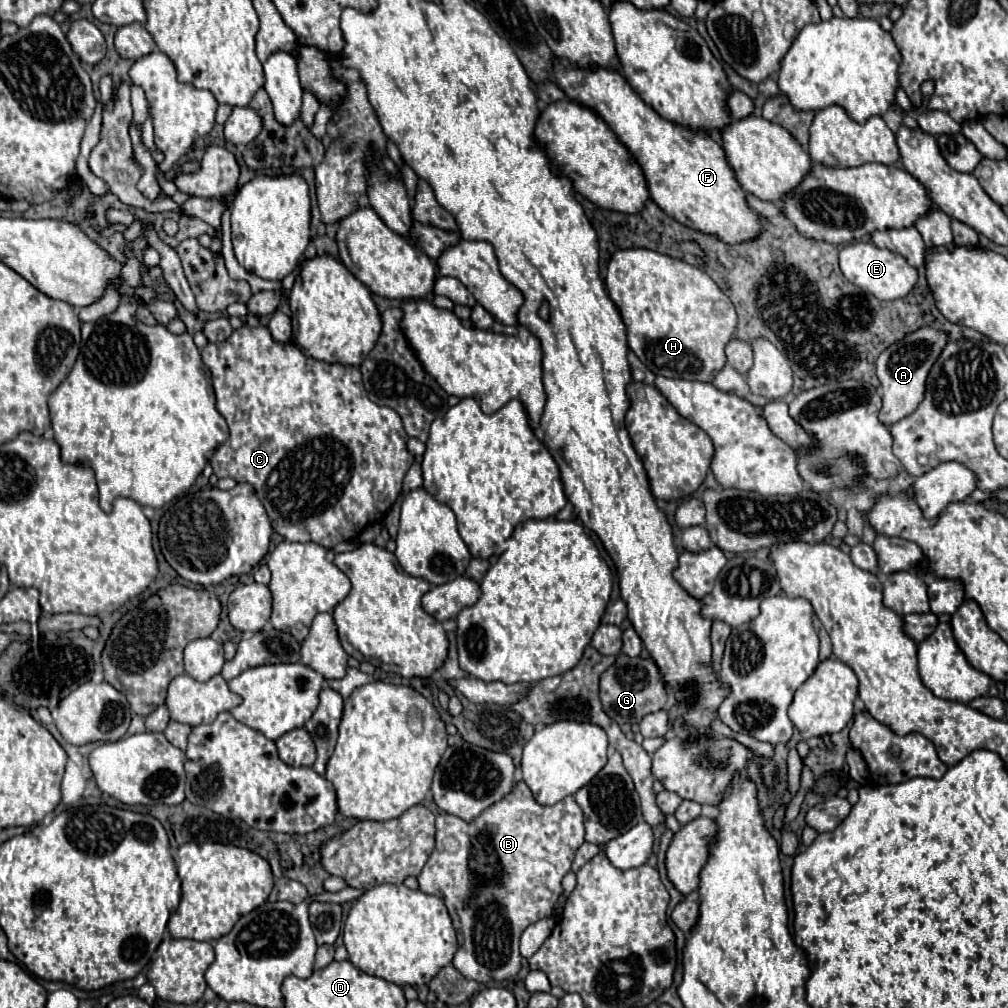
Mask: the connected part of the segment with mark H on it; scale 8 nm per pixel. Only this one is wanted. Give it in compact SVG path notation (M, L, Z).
M622 249L608 263L606 291L622 313L630 349L656 375L712 381L724 367L724 347L736 331L736 311L726 293L698 267L650 249Z

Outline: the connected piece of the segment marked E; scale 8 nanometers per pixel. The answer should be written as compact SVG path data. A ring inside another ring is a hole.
M854 243L854 245L846 245L840 251L840 269L844 273L844 277L860 287L870 291L874 297L882 299L882 301L892 301L892 299L902 299L906 297L914 285L918 283L918 271L908 265L908 261L898 255L892 253L888 249L878 249L872 243Z

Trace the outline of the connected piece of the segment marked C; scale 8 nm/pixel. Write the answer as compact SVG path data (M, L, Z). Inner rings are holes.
M258 325L258 327L240 327L236 329L226 341L222 343L208 343L202 349L202 361L204 365L210 369L212 373L212 385L216 385L216 409L220 411L220 415L226 419L228 427L230 427L230 441L222 443L216 451L214 457L210 459L212 469L218 477L232 477L238 483L238 475L242 477L242 481L250 483L256 487L256 495L262 501L262 505L268 511L270 523L274 527L276 533L280 533L282 537L286 537L288 541L314 541L326 549L332 549L334 545L342 543L342 541L350 541L356 539L358 533L372 521L380 519L394 503L396 499L402 495L402 483L404 483L404 475L410 469L410 465L414 463L412 453L408 453L406 449L406 441L408 435L402 427L402 421L398 417L398 413L390 407L380 407L376 403L372 403L366 395L366 389L362 385L362 375L360 369L356 367L344 367L344 365L328 365L324 361L316 361L312 357L306 357L298 345L294 343L278 343L274 341L274 337L270 335L268 327Z

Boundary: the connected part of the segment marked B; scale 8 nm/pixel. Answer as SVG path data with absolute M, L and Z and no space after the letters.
M518 781L518 783L514 785L514 789L512 789L508 795L504 795L500 801L496 801L496 803L492 803L488 809L484 809L474 821L462 821L460 817L450 815L450 813L440 813L440 815L436 817L436 847L434 847L434 851L430 853L430 857L428 857L428 861L426 861L424 869L422 869L422 873L418 875L418 883L420 883L420 891L424 891L424 893L438 895L438 891L440 891L442 901L444 901L444 905L448 907L450 917L452 917L452 921L454 921L454 929L460 933L460 945L462 945L462 947L458 947L452 965L454 965L466 979L474 979L474 981L480 981L480 983L504 981L504 979L508 979L508 977L514 977L514 975L520 971L520 961L522 961L522 955L520 955L520 951L518 951L520 935L522 935L522 931L524 931L528 925L532 925L532 923L536 923L536 921L540 921L540 919L546 919L546 917L552 915L554 903L556 903L556 899L558 899L560 893L562 893L560 881L562 881L562 877L570 871L572 859L574 859L574 855L576 855L576 849L578 849L582 843L584 843L584 815L582 815L582 809L578 807L578 803L574 801L574 797L566 797L566 799L562 799L560 803L556 803L556 805L552 805L552 807L542 807L542 805L538 805L538 803L534 801L534 797L532 797L532 793L530 793L530 789L528 789L528 785L526 785L524 781Z

